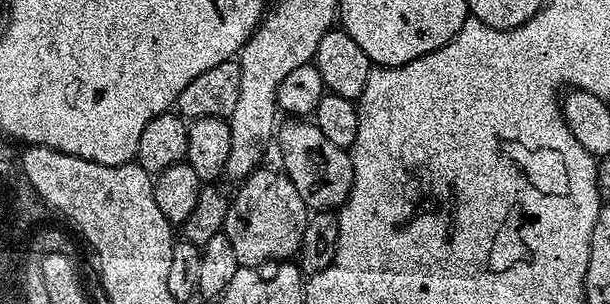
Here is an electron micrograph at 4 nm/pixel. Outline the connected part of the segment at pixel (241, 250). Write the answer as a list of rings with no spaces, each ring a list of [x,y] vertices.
[[[258,168],[236,187],[229,203],[229,211],[225,217],[223,232],[227,240],[231,240],[231,249],[235,252],[235,260],[241,268],[261,268],[264,262],[280,263],[296,255],[303,240],[303,228],[307,228],[307,220],[311,213],[303,204],[303,196],[295,192],[295,184],[280,169],[265,170]]]

